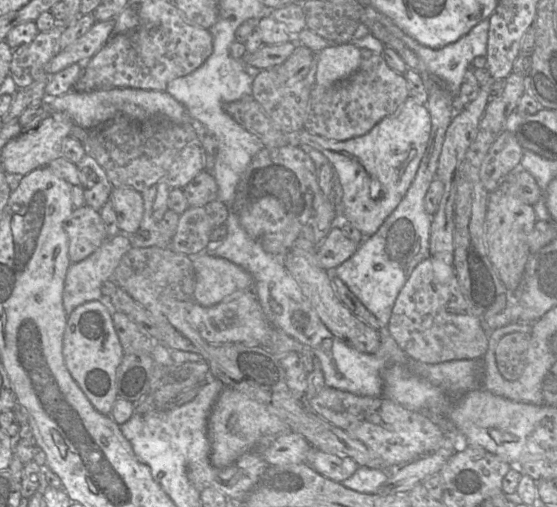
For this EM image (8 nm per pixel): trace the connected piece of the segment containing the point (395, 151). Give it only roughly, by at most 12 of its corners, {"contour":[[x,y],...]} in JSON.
{"contour":[[408,98],[369,132],[287,133],[336,170],[343,221],[374,235],[409,189],[431,132]]}

